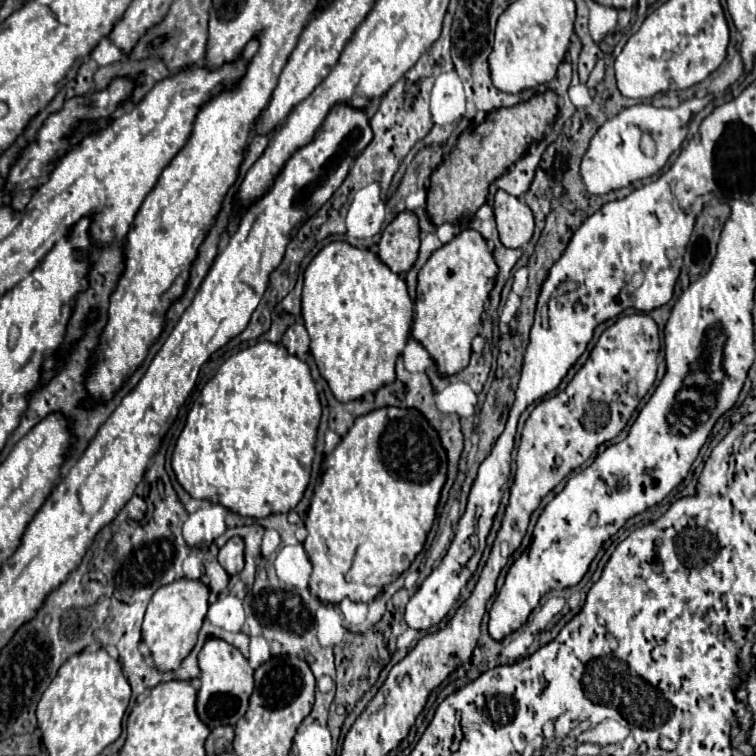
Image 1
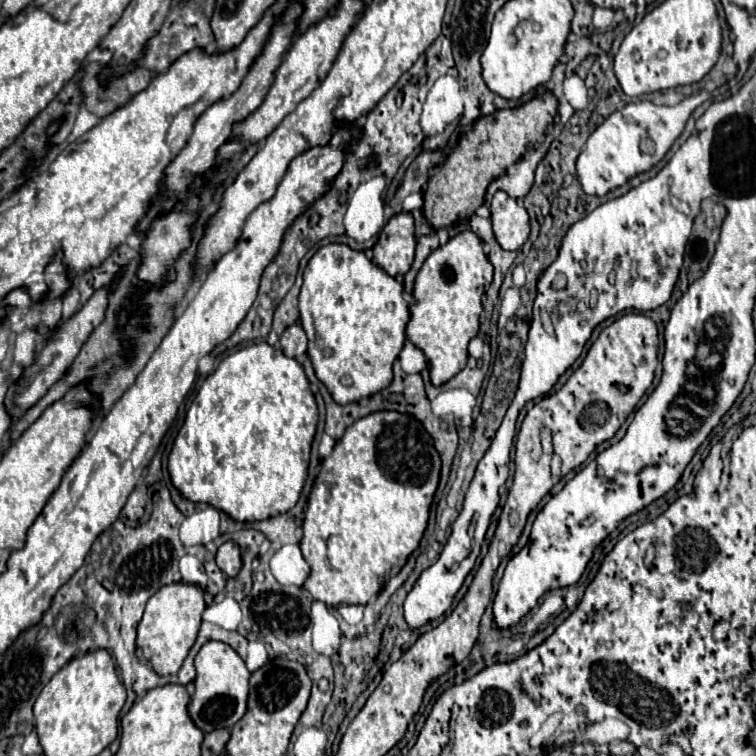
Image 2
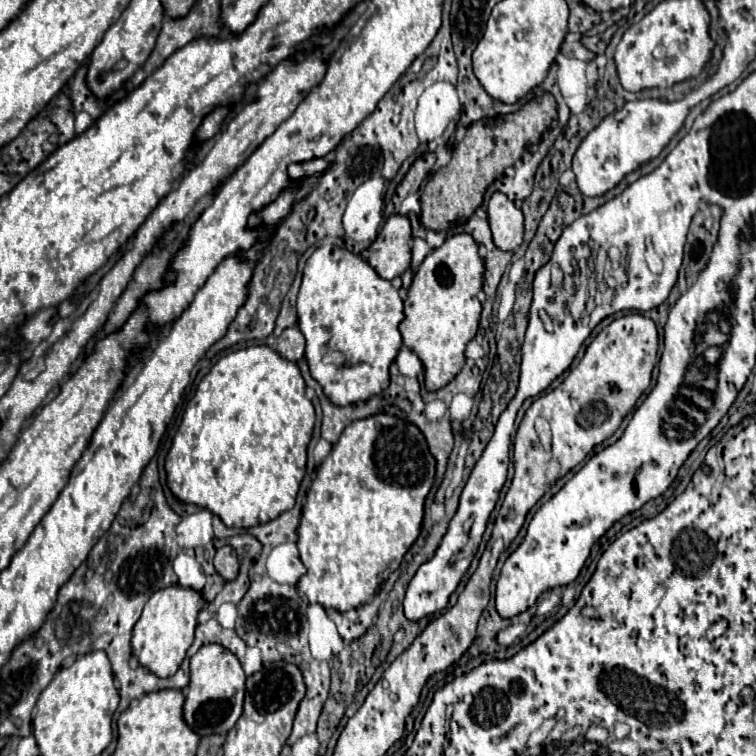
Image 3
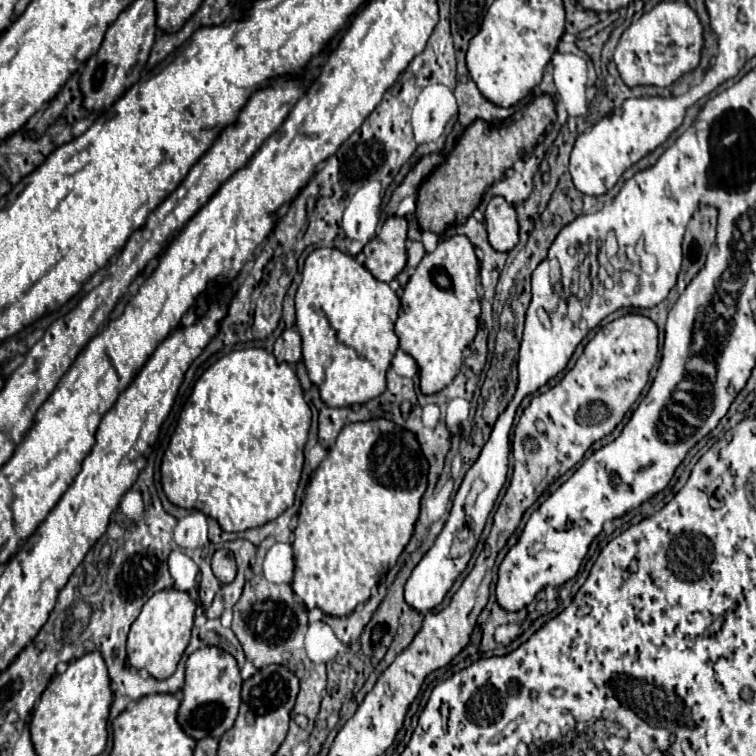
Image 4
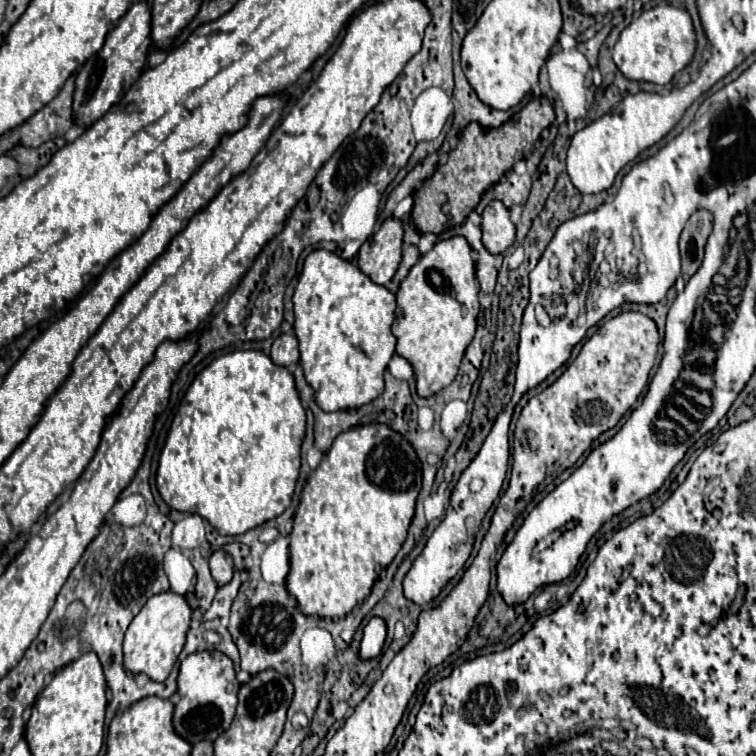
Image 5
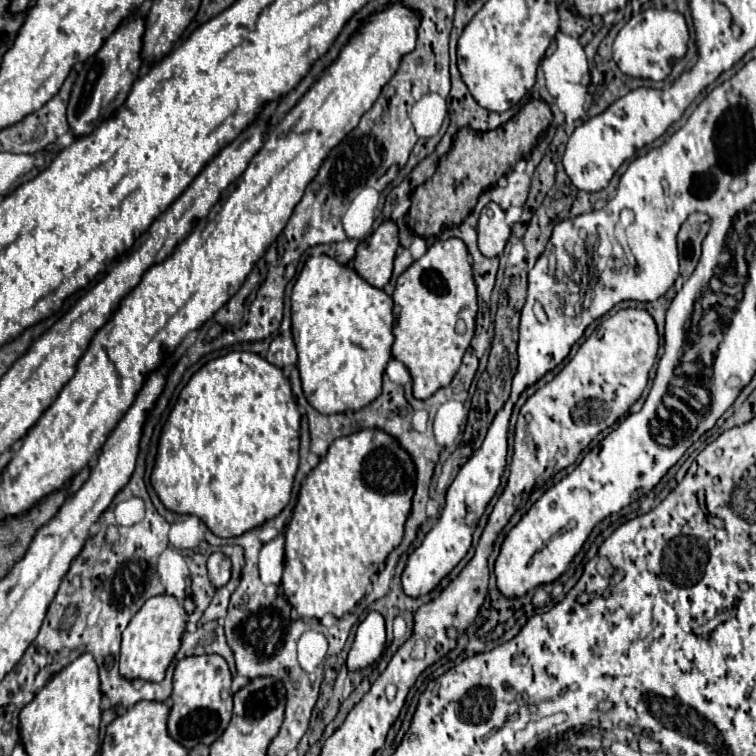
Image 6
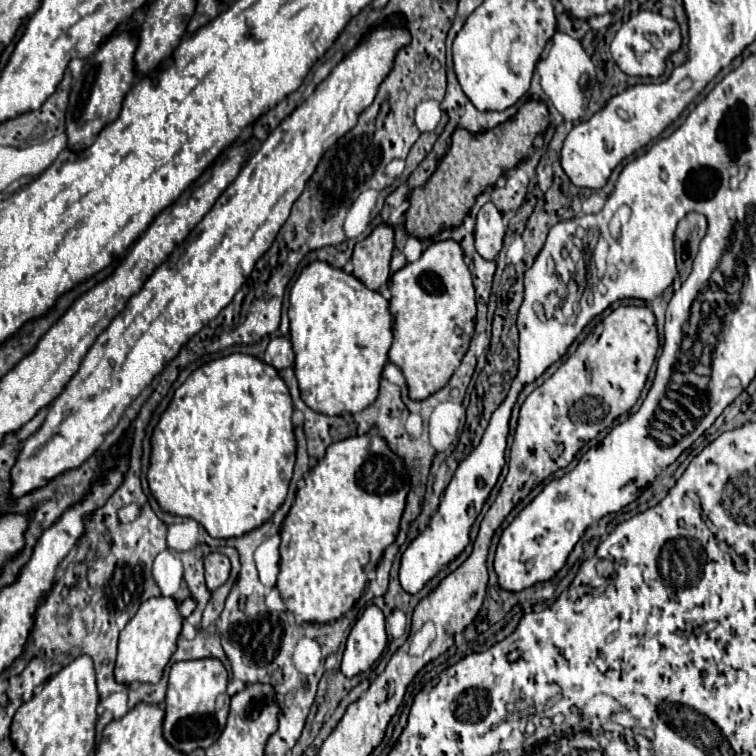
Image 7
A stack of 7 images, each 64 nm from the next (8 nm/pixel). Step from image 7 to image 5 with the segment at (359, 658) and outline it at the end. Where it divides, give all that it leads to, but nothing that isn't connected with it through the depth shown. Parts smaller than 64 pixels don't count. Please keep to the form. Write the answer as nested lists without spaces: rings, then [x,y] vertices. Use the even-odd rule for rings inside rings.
[[[374,616],[362,630],[362,640],[360,640],[360,650],[358,656],[360,660],[372,660],[380,652],[386,638],[387,630],[384,620]]]

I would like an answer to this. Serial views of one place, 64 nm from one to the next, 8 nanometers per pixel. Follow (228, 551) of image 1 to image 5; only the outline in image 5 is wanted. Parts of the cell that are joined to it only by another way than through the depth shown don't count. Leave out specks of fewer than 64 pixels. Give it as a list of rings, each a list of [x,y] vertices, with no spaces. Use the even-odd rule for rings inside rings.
[[[218,550],[210,556],[210,574],[218,586],[228,584],[232,580],[232,572],[234,572],[234,564],[230,554],[226,554],[224,550]]]

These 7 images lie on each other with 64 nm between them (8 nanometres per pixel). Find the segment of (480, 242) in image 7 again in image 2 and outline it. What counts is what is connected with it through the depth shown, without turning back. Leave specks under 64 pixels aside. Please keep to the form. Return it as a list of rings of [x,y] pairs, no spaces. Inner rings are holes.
[[[496,192],[490,204],[496,242],[504,250],[520,250],[530,234],[526,208],[512,200],[506,192]]]

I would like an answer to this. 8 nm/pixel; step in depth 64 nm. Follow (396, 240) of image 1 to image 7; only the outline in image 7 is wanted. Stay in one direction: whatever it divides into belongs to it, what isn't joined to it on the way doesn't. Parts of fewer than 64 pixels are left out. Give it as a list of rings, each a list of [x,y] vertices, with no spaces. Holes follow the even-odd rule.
[[[386,224],[376,226],[370,236],[366,236],[362,242],[358,242],[354,246],[354,254],[352,254],[352,274],[370,290],[378,290],[384,282],[388,282],[390,278],[390,256],[394,250],[394,230]]]

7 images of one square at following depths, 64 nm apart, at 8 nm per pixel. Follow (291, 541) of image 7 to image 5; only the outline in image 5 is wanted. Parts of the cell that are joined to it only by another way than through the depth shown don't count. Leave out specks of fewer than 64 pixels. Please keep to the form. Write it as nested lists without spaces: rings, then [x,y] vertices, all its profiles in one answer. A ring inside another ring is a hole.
[[[366,424],[366,426],[350,428],[348,432],[342,432],[340,436],[336,436],[332,448],[328,450],[328,454],[323,457],[317,469],[310,474],[310,478],[302,490],[302,498],[300,498],[298,510],[294,514],[294,526],[292,526],[292,534],[290,534],[290,572],[286,578],[286,590],[290,596],[296,598],[302,614],[320,616],[320,618],[324,618],[324,616],[346,616],[348,612],[352,612],[354,606],[358,606],[370,594],[372,584],[374,584],[374,576],[378,576],[394,560],[396,552],[400,550],[400,546],[406,540],[408,526],[410,526],[410,520],[414,516],[416,496],[420,492],[420,484],[422,484],[422,472],[420,472],[420,462],[416,460],[416,452],[392,428],[388,428],[384,424]]]

